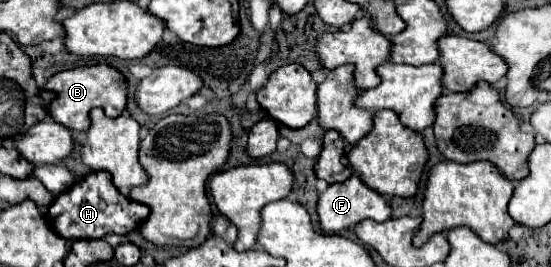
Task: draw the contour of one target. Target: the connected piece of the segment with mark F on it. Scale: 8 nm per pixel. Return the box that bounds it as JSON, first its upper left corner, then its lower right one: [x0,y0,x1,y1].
[317,175,391,233]

